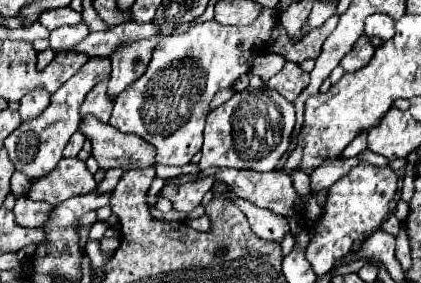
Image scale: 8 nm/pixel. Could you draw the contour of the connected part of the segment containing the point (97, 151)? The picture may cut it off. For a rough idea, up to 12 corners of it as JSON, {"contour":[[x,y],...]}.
{"contour":[[85,117],[79,131],[103,169],[155,167],[155,147]]}

